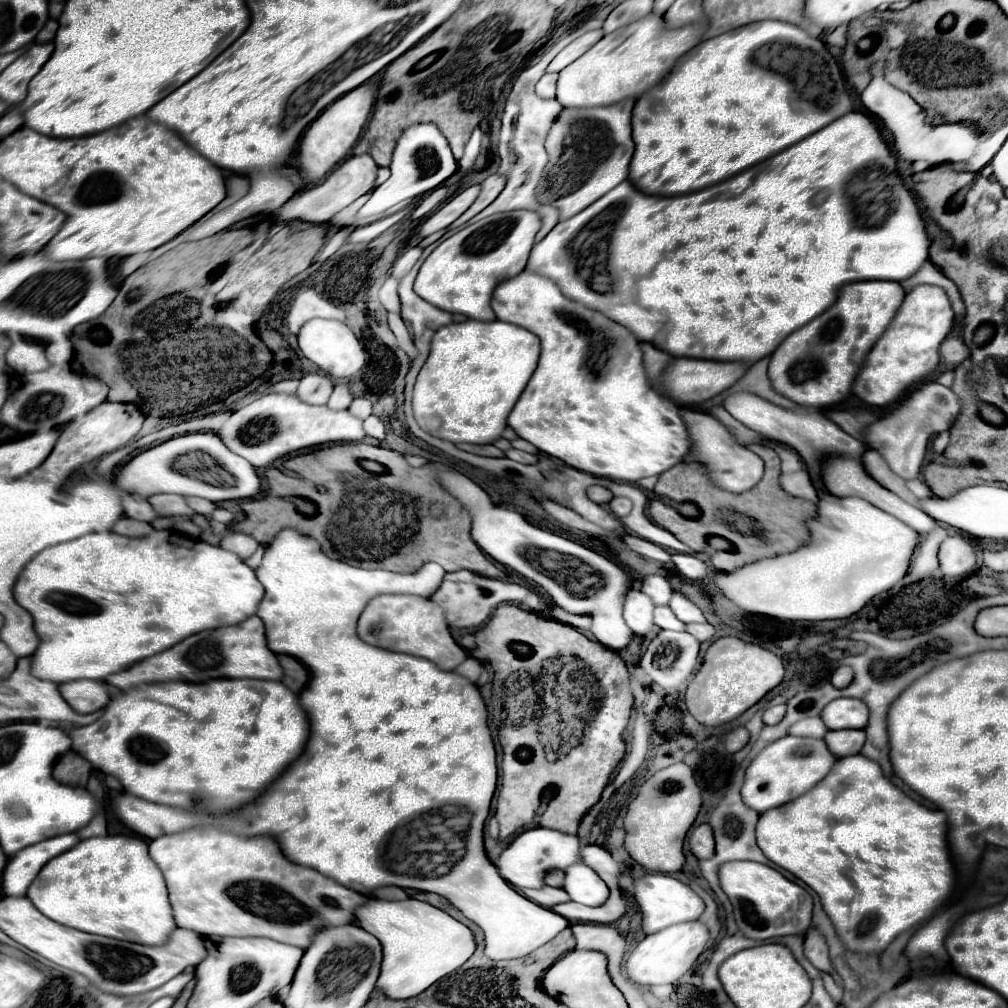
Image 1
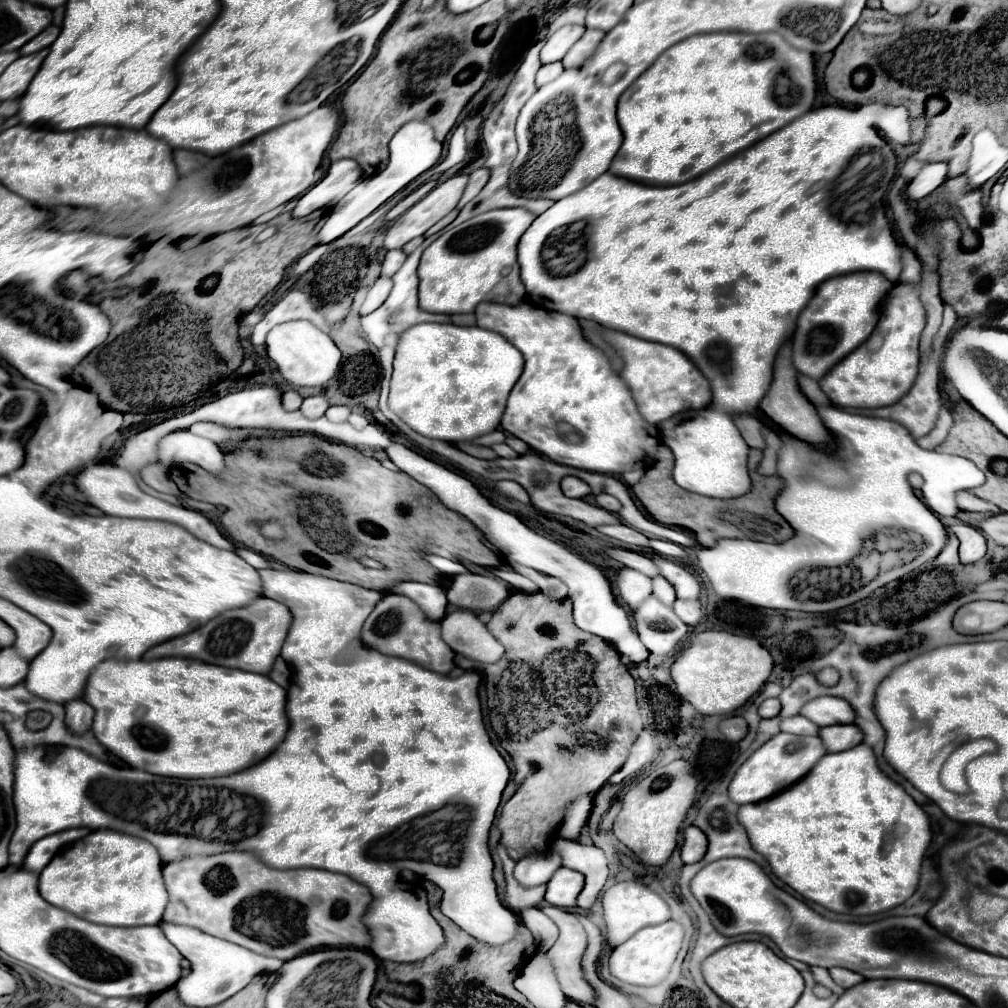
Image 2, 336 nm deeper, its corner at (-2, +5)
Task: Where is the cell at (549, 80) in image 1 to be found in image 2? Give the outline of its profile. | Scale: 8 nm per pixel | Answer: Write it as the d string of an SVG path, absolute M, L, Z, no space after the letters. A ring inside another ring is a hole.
M552 62L552 64L542 66L542 68L538 70L538 74L536 74L536 86L544 86L544 84L556 80L562 72L564 72L564 66L562 66L560 62Z

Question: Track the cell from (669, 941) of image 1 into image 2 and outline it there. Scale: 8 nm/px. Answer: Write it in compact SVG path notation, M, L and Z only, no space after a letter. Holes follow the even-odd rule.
M668 920L658 926L646 926L638 930L630 940L616 946L610 956L610 972L620 978L622 982L636 984L636 986L656 986L666 980L684 940L682 924Z

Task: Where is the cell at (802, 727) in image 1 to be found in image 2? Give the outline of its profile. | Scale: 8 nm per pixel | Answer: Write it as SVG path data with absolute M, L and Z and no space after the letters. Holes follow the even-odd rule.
M792 716L792 718L784 718L780 724L782 732L790 732L790 734L802 734L802 736L816 736L818 734L818 726L804 718L804 716Z

